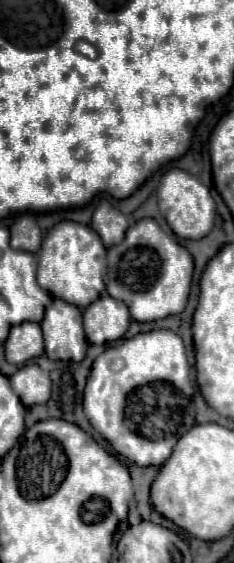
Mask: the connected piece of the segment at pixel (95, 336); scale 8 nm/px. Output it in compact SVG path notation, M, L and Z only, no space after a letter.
M101 295L97 303L91 303L83 311L83 329L93 345L105 345L121 339L129 329L129 323L129 309L111 295Z

